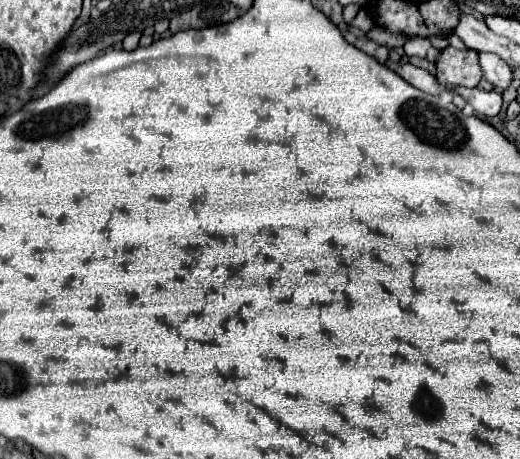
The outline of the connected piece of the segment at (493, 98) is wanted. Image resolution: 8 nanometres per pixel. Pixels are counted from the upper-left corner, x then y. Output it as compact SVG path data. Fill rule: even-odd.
M454 88L468 104L474 106L476 116L496 116L502 108L502 94L496 90L482 90L482 88Z

